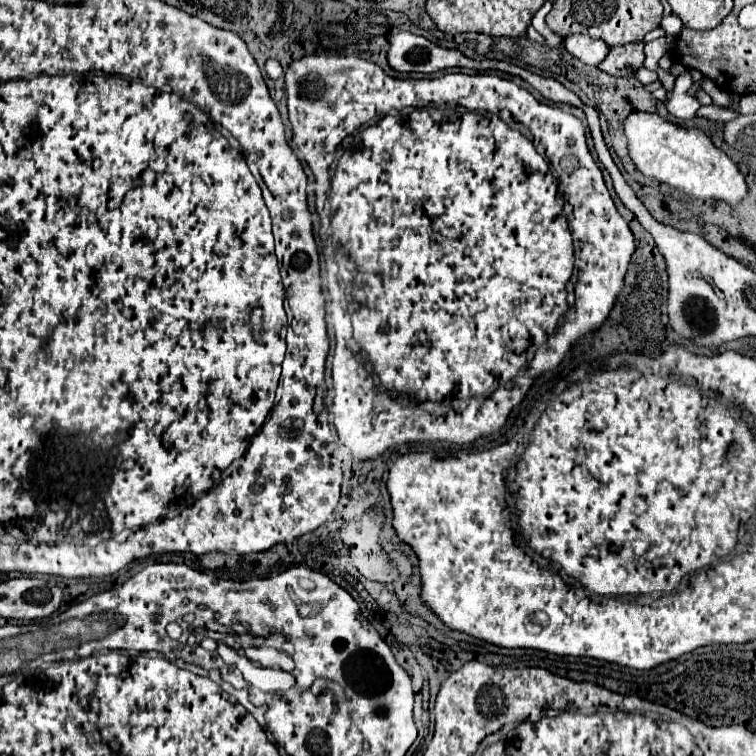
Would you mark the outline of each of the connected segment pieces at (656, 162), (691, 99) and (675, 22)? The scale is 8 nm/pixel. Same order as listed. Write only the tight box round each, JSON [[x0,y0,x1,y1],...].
[[624,113,748,207],[666,75,700,119],[660,15,682,37]]

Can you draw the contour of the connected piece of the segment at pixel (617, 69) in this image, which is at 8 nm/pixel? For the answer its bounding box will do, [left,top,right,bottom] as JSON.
[598,43,644,77]

